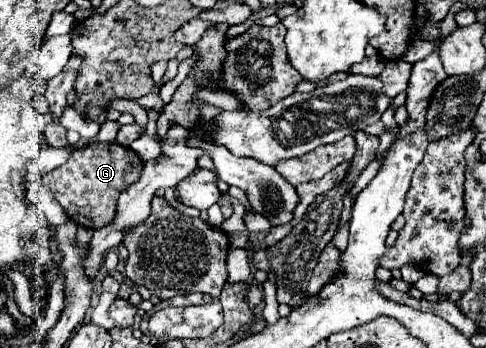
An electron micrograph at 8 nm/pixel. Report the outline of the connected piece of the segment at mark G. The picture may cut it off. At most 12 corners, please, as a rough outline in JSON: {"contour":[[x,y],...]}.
{"contour":[[91,142],[43,184],[71,220],[101,228],[139,180],[131,148]]}

